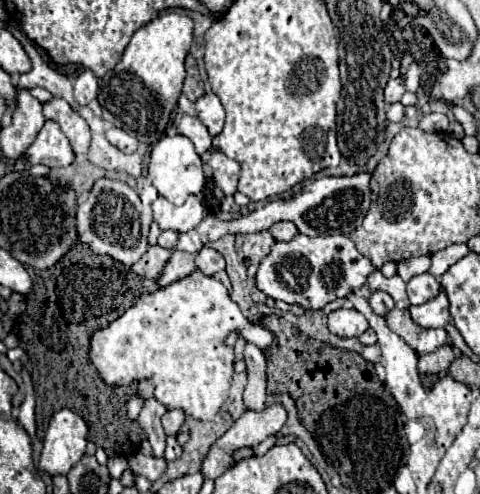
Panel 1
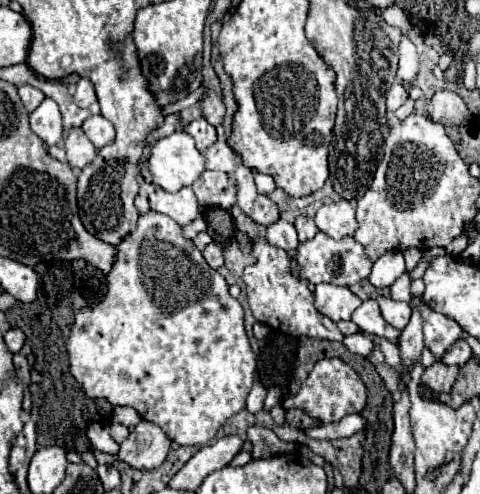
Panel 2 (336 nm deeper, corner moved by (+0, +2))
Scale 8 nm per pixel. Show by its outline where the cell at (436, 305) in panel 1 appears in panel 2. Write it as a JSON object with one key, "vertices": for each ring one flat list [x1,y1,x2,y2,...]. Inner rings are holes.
{"vertices":[[378,297,376,299,382,311,382,317,396,327,398,331,402,331,408,325,408,319,412,317,412,307,410,303,402,303,402,301,392,301,390,297]]}

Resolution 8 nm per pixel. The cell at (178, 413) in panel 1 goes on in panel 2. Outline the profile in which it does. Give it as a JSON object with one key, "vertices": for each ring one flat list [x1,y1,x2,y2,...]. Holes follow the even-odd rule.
{"vertices":[[140,421,122,443,120,453,116,455,120,461,128,463,132,469,156,469,164,463,166,455,170,453,172,441,156,423]]}

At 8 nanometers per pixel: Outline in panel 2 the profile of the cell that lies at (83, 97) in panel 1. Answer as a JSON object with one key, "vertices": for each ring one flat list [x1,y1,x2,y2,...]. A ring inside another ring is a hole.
{"vertices":[[82,77,76,85,76,93,74,93,74,103,78,107,90,107,94,101,96,101,96,91,94,91,94,85,90,79]]}

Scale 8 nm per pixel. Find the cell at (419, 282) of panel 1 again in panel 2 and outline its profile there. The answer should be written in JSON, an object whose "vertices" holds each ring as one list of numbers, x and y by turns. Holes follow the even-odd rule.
{"vertices":[[420,303,418,311,424,321,426,347,434,353,436,359,440,359,442,353,446,353,450,349,450,345,462,337,462,327,454,319,428,307,426,303]]}

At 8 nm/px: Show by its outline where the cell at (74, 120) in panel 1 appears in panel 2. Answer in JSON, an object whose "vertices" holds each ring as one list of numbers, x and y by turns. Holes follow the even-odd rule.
{"vertices":[[72,129,70,131,70,135,64,141,64,149,66,149,68,163,72,167,80,167,80,169,86,167,96,155,94,145,90,143,90,139,84,135,82,129]]}

